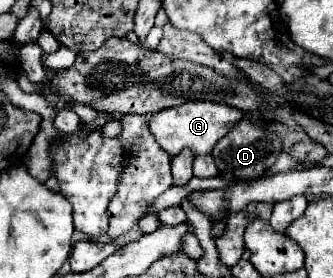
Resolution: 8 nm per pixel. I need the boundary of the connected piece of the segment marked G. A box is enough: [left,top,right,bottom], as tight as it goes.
[148,101,242,157]

